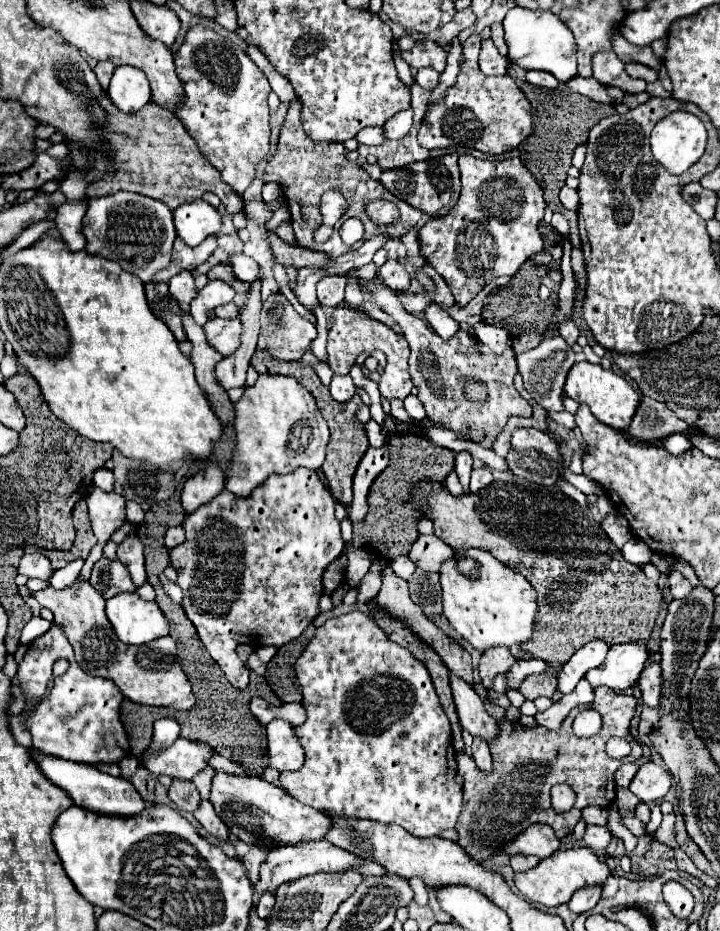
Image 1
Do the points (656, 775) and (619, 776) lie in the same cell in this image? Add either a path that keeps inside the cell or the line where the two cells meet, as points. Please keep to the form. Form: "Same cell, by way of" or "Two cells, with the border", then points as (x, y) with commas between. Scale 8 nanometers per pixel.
Two cells, with the border (629, 788), (630, 784), (632, 783), (632, 780), (634, 779), (634, 776), (636, 776), (638, 770), (640, 769), (640, 762)

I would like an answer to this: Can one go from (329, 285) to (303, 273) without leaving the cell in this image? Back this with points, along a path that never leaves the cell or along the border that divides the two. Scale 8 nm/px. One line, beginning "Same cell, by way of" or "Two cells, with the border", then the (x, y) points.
Two cells, with the border (321, 306), (317, 297), (317, 285), (318, 282), (324, 276), (327, 276), (329, 273)

